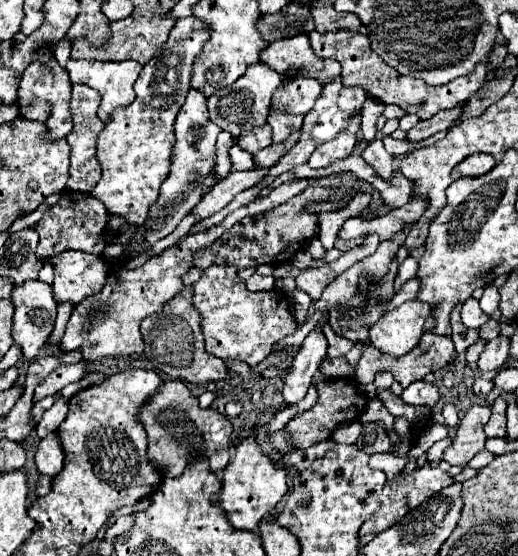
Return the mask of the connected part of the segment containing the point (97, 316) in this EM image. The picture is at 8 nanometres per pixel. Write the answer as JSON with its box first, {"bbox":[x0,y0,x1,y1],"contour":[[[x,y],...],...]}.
{"bbox":[60,180,308,360],"contour":[[[292,180],[292,182],[284,182],[282,186],[270,190],[270,194],[256,198],[256,202],[250,202],[248,206],[238,208],[236,212],[232,212],[230,216],[226,216],[222,220],[222,224],[198,232],[198,234],[188,234],[184,236],[174,248],[168,248],[152,258],[148,258],[142,266],[128,270],[116,270],[114,274],[108,276],[104,288],[98,294],[88,296],[84,302],[80,302],[70,316],[70,324],[66,326],[66,334],[60,342],[60,350],[62,352],[70,352],[70,350],[82,350],[84,360],[100,360],[104,356],[134,356],[134,354],[142,354],[144,352],[144,342],[142,342],[142,334],[140,334],[140,322],[150,316],[156,314],[164,308],[164,302],[170,302],[176,292],[182,290],[182,274],[186,274],[192,266],[194,266],[194,256],[198,254],[198,250],[202,248],[210,248],[212,242],[216,242],[228,228],[232,228],[236,222],[240,222],[240,218],[246,216],[256,216],[256,214],[264,214],[268,210],[274,210],[276,206],[288,202],[288,198],[294,198],[296,194],[300,194],[304,188],[308,186],[308,180]]]}

